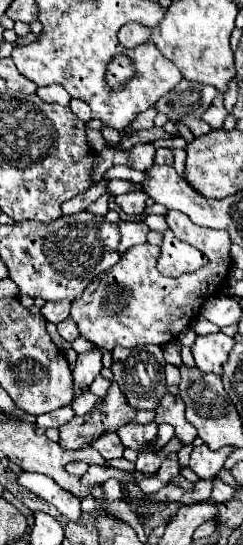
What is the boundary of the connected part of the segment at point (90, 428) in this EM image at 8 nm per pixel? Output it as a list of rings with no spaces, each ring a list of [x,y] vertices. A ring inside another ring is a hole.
[[[111,384],[111,388],[108,389],[107,394],[89,414],[85,416],[73,416],[67,424],[63,424],[59,428],[61,432],[61,438],[59,438],[59,446],[63,450],[81,450],[83,446],[89,446],[91,440],[95,440],[95,436],[103,436],[103,432],[117,432],[117,428],[121,428],[121,424],[129,424],[129,422],[135,422],[135,424],[151,424],[151,420],[155,418],[155,412],[147,412],[147,410],[133,410],[123,392],[119,390],[117,384]]]

